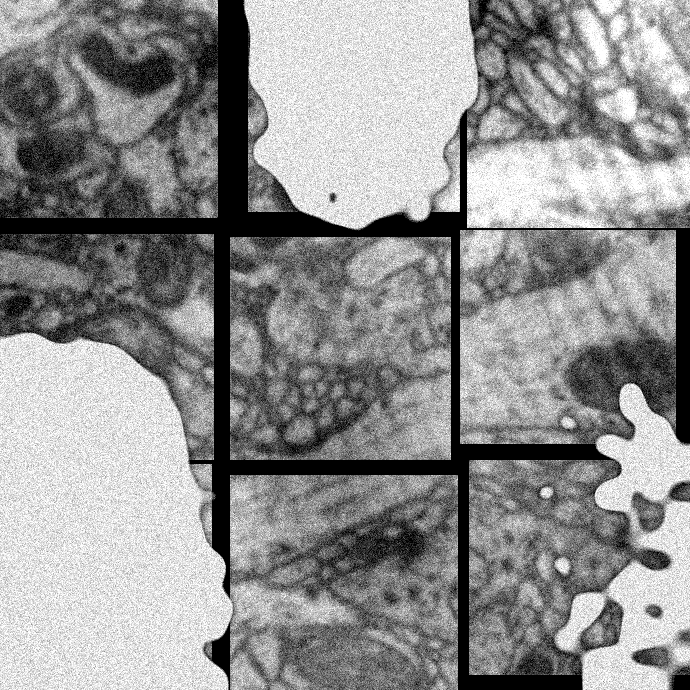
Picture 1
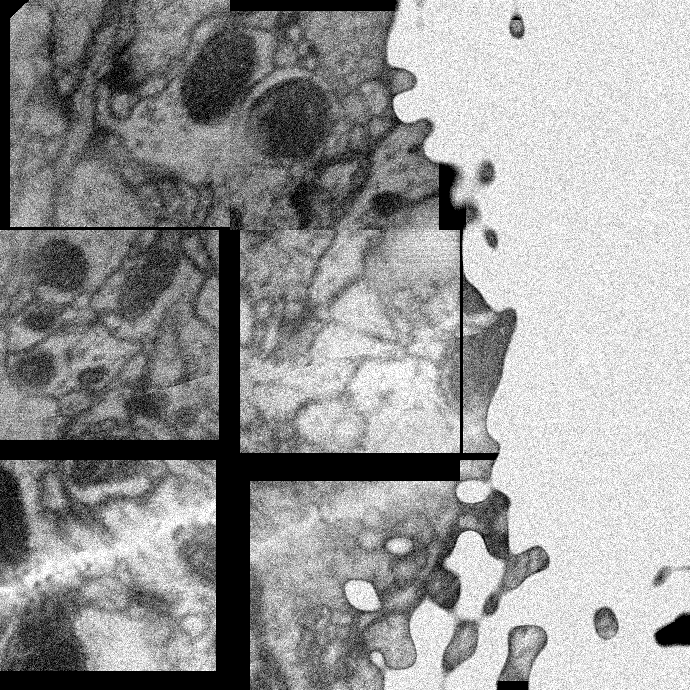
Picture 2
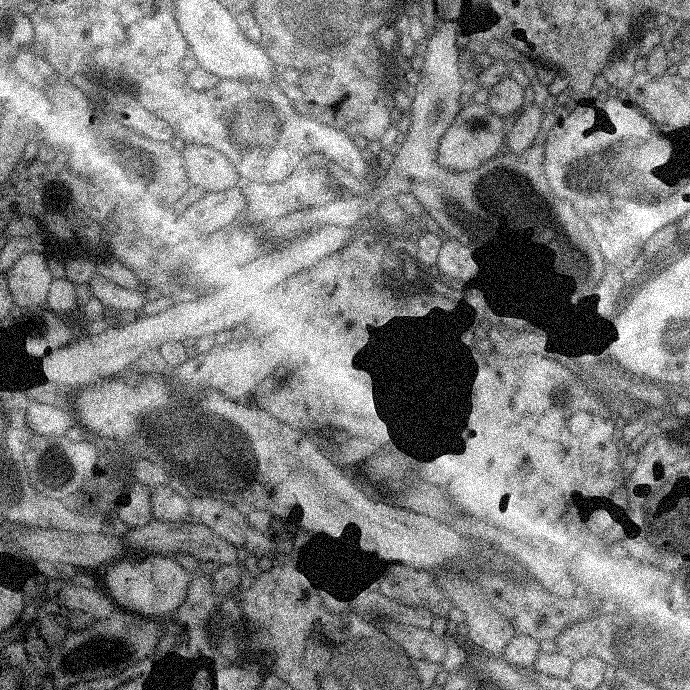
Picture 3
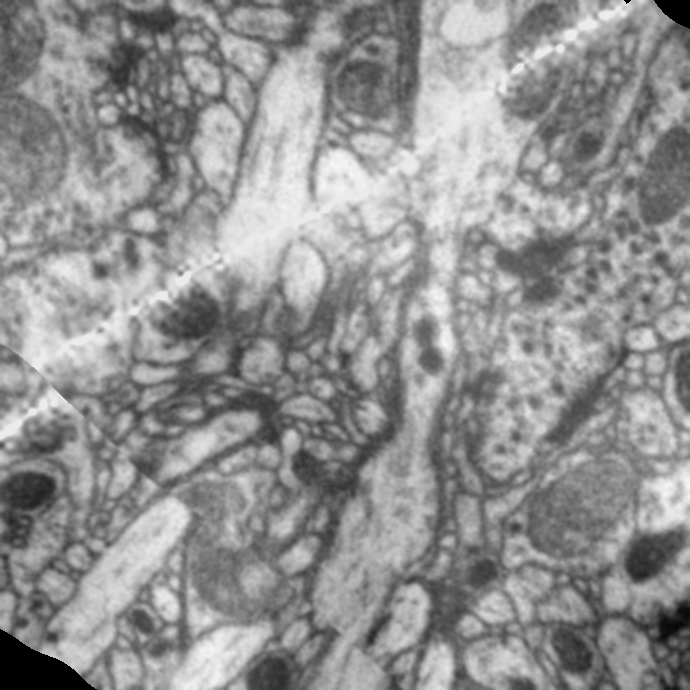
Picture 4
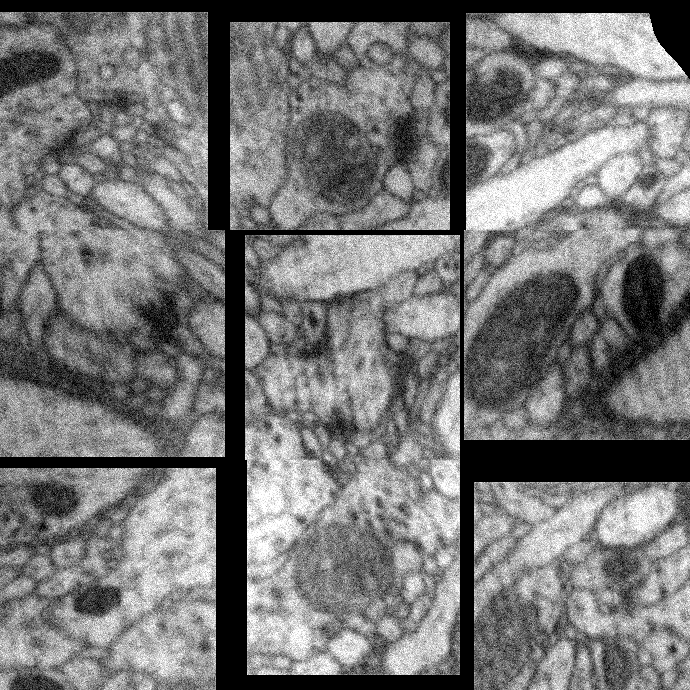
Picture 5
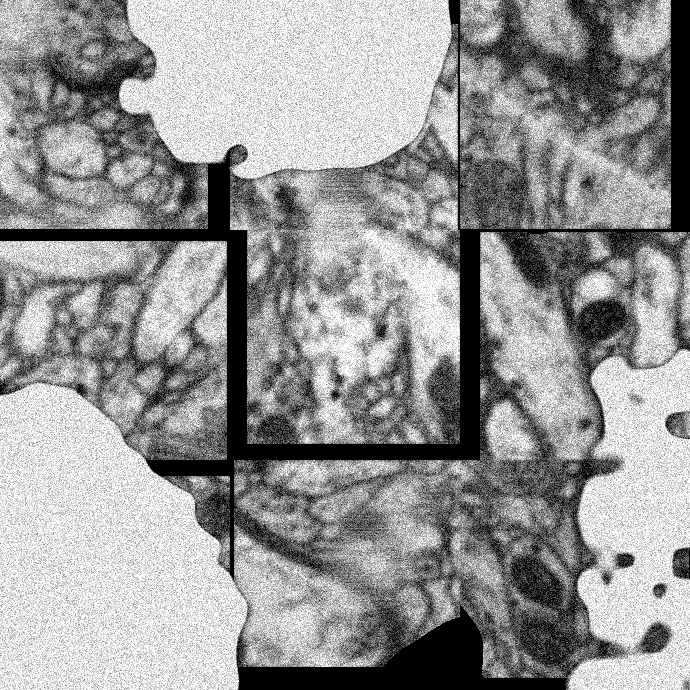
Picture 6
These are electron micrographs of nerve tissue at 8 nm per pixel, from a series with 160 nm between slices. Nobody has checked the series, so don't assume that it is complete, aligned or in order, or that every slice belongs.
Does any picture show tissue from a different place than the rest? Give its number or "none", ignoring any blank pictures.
2

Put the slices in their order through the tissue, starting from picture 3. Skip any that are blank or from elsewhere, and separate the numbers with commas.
3, 5, 6, 4, 1

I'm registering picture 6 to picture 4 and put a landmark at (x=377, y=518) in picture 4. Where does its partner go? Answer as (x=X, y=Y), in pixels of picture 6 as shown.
(x=581, y=41)

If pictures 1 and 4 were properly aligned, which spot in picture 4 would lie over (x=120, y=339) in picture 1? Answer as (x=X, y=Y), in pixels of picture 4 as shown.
(x=221, y=553)

